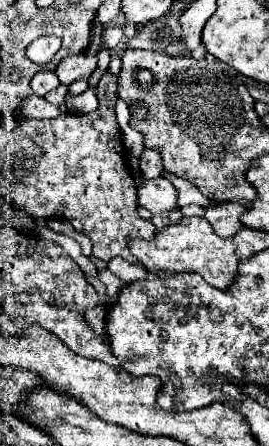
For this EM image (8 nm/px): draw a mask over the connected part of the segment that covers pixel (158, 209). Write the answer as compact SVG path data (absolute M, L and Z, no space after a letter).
M165 177L143 181L137 195L139 205L149 209L153 215L167 215L177 209L177 189Z

